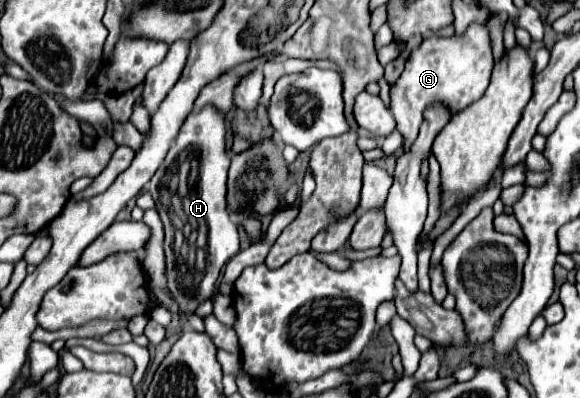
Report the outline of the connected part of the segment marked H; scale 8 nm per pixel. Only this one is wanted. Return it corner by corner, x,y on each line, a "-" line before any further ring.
215,104
191,112
163,166
159,166
149,182
155,208
165,224
163,248
167,262
167,288
185,312
193,312
199,302
217,292
221,268
239,252
239,232
229,218
225,202
229,170
225,138
225,112
215,108

